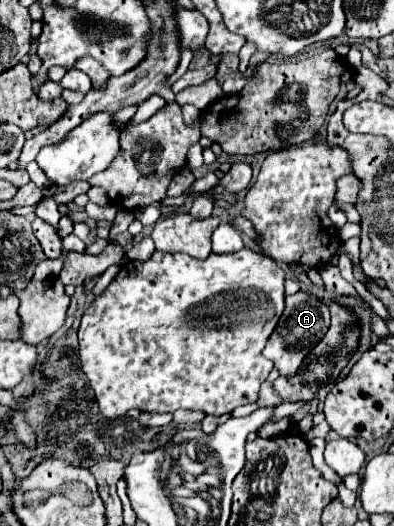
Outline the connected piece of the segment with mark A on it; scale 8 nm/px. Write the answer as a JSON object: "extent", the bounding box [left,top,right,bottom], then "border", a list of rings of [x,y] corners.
{"extent":[263,290,329,378],"border":[[[301,290],[293,296],[287,296],[285,312],[283,312],[273,336],[267,340],[267,346],[263,348],[263,356],[275,364],[275,370],[281,376],[291,378],[291,376],[295,376],[303,358],[315,348],[315,344],[321,342],[321,338],[325,336],[327,330],[329,330],[329,308],[323,302],[319,302],[315,296]]]}

